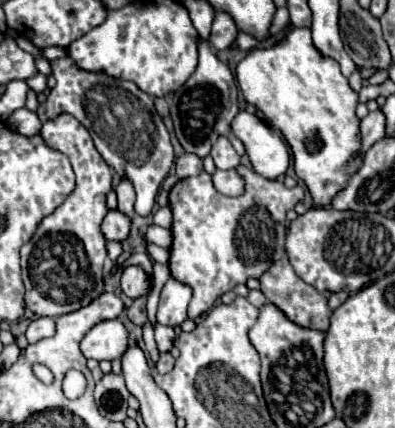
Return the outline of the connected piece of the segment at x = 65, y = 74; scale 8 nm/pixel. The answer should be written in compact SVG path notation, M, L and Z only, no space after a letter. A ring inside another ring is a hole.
M71 57L55 59L51 61L51 67L57 83L51 89L47 101L39 105L39 119L45 123L61 113L69 113L79 119L89 129L97 151L107 163L123 161L123 175L133 181L133 187L137 191L135 213L141 217L149 215L153 211L159 187L175 161L169 133L155 111L153 99L137 89L137 85L133 85L131 81L121 81L105 73L85 73L83 69L77 69Z

